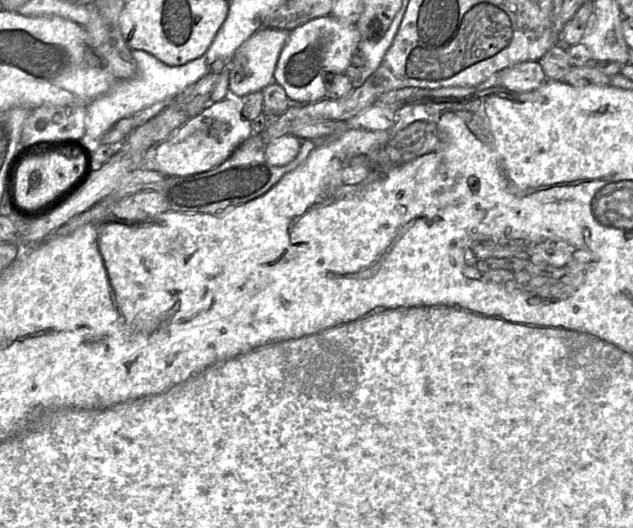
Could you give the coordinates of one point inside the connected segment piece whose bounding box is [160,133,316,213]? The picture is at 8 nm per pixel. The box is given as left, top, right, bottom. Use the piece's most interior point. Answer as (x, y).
(245, 175)

